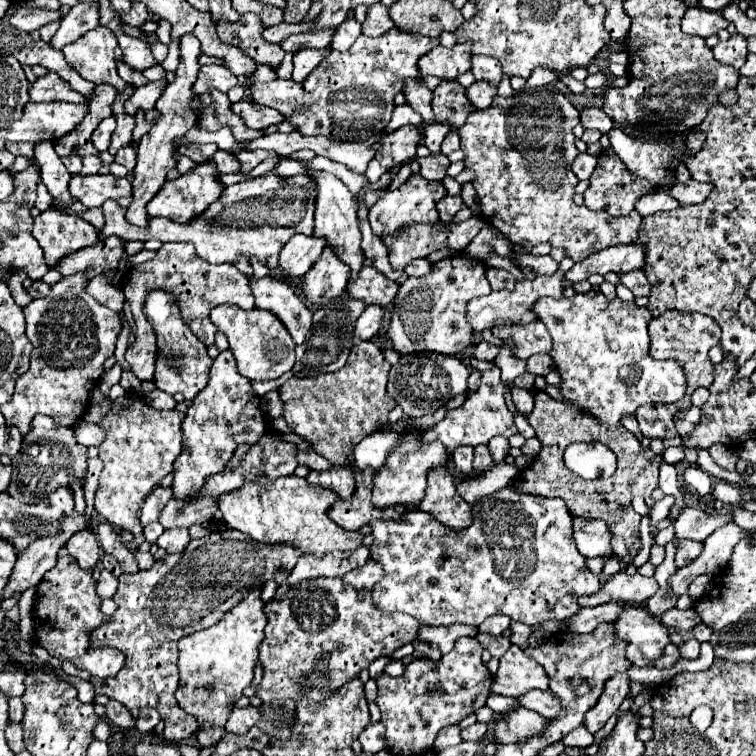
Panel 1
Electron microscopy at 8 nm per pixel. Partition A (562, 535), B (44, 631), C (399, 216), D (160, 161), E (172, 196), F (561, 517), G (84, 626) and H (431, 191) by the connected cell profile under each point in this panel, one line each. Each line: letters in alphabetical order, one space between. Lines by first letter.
A F
B G
C H
D
E

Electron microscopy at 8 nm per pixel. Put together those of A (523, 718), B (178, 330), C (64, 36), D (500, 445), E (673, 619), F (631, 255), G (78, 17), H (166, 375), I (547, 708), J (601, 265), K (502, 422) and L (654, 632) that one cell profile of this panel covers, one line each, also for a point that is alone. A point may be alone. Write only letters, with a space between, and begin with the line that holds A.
A
B H
C G
D
E
F J
I
K
L

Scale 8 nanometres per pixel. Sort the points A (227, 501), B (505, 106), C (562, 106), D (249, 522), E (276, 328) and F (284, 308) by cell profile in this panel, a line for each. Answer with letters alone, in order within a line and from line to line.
A D
B C
E
F

